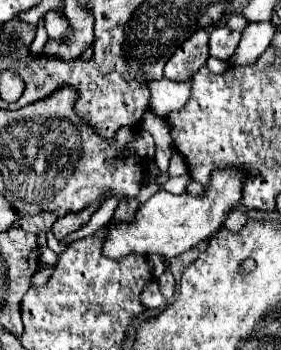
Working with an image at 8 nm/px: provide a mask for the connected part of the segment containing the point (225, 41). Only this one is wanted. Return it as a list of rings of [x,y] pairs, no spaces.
[[[226,27],[212,29],[210,31],[210,55],[218,57],[218,59],[224,59],[224,61],[230,59],[230,55],[238,47],[240,37],[242,37],[240,31],[230,31]]]

